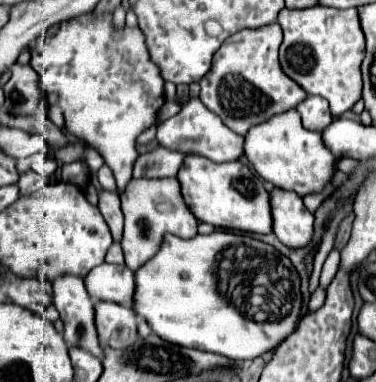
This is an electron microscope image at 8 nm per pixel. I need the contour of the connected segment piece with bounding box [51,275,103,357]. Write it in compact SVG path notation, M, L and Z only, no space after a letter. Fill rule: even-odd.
M59 275L51 283L53 305L65 325L65 341L73 347L81 347L95 357L101 357L101 345L93 323L93 301L85 289L85 283L77 275Z

